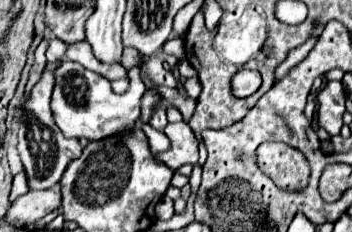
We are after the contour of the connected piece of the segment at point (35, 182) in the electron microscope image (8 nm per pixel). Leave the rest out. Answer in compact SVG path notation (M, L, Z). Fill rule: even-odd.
M44 71L42 79L32 87L30 97L24 101L22 115L20 115L20 131L18 131L18 153L22 165L28 175L30 189L48 189L56 185L72 159L82 153L82 145L78 139L68 139L62 131L54 125L54 115L50 109L54 89L54 75L52 71Z

